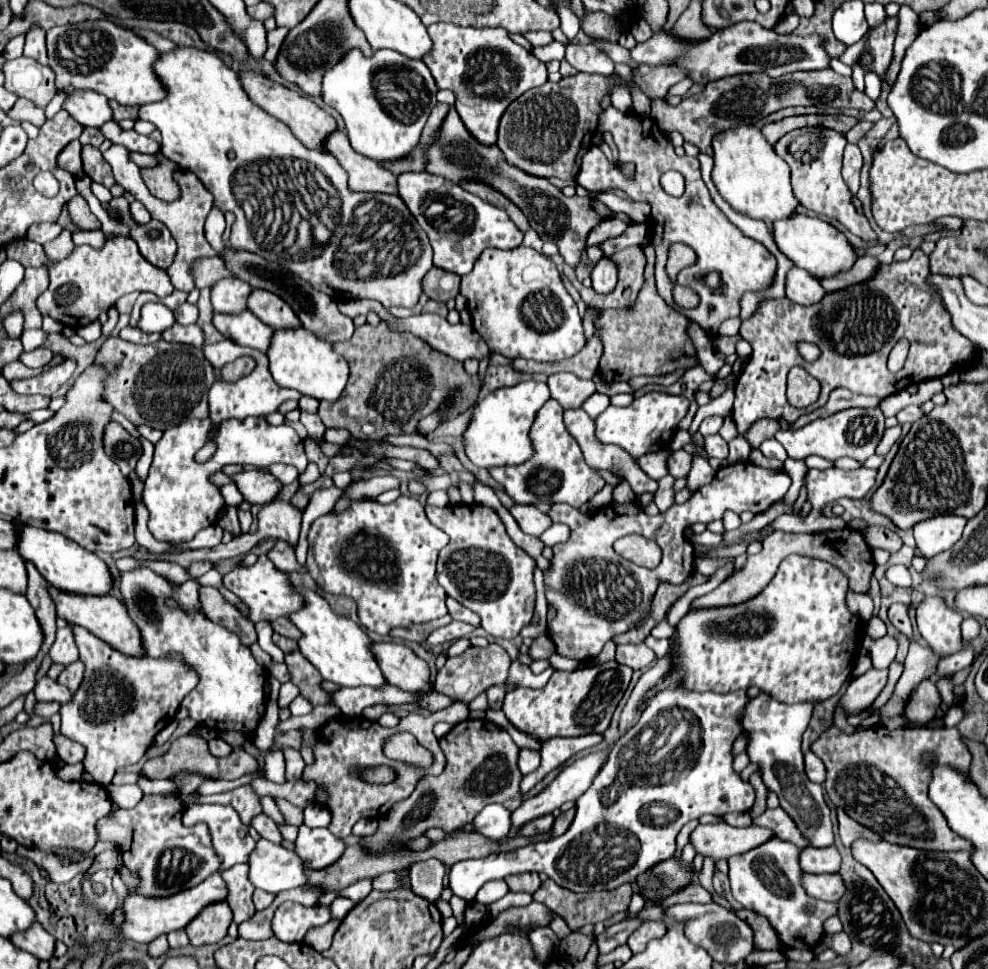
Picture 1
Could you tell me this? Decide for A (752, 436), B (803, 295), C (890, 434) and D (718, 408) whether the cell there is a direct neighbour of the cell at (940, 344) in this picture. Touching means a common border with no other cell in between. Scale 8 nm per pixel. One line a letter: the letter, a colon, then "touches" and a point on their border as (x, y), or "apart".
A: touches (758, 419)
B: touches (804, 304)
C: apart
D: touches (734, 400)

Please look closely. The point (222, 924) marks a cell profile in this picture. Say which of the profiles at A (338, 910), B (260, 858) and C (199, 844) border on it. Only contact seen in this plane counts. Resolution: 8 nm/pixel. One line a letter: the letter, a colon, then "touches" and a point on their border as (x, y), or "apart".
A: apart
B: apart
C: apart

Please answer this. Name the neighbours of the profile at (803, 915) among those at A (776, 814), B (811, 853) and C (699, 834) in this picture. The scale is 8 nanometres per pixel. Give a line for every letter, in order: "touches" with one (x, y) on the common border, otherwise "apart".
A: touches (787, 841)
B: touches (798, 860)
C: touches (751, 849)

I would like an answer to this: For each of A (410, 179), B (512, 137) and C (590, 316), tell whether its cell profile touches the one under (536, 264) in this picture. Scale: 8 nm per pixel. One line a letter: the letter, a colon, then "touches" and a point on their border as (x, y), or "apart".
A: touches (485, 249)
B: apart
C: touches (583, 329)

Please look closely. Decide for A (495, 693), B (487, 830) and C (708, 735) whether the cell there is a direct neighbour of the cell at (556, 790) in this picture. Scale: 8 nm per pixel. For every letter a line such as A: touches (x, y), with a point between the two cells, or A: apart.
A: apart
B: touches (510, 823)
C: touches (594, 777)

